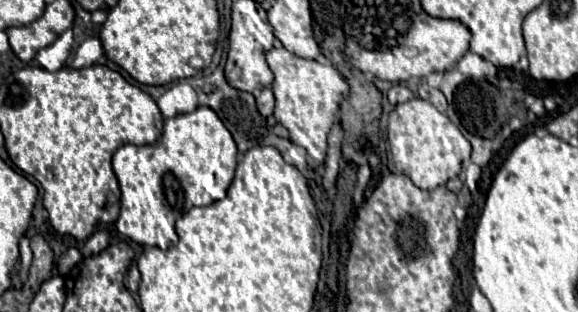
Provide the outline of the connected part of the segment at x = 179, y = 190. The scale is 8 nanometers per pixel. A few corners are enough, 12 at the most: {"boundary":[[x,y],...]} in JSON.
{"boundary":[[212,109],[122,145],[114,227],[178,243],[174,221],[226,196],[236,143]]}

